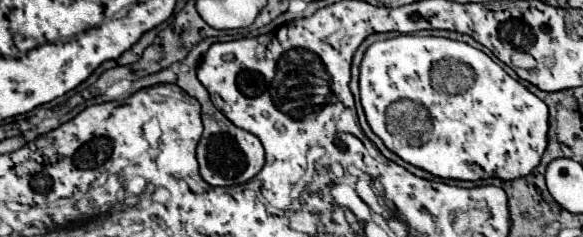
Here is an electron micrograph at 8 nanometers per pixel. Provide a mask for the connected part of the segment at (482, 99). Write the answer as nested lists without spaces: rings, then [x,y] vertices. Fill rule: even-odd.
[[[401,34],[373,42],[359,70],[361,106],[371,130],[391,152],[411,166],[445,180],[515,180],[531,174],[541,162],[547,148],[549,108],[485,52],[449,38]]]

